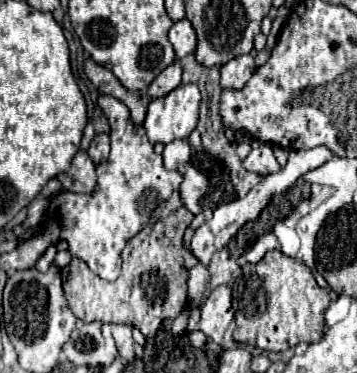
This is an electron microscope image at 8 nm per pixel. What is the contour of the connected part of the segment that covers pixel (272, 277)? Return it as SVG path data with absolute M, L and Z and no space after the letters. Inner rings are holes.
M268 251L262 261L242 267L242 283L234 291L234 339L254 343L266 351L286 351L298 343L316 343L324 337L324 311L330 305L326 289L318 287L310 269L286 257L282 251Z

